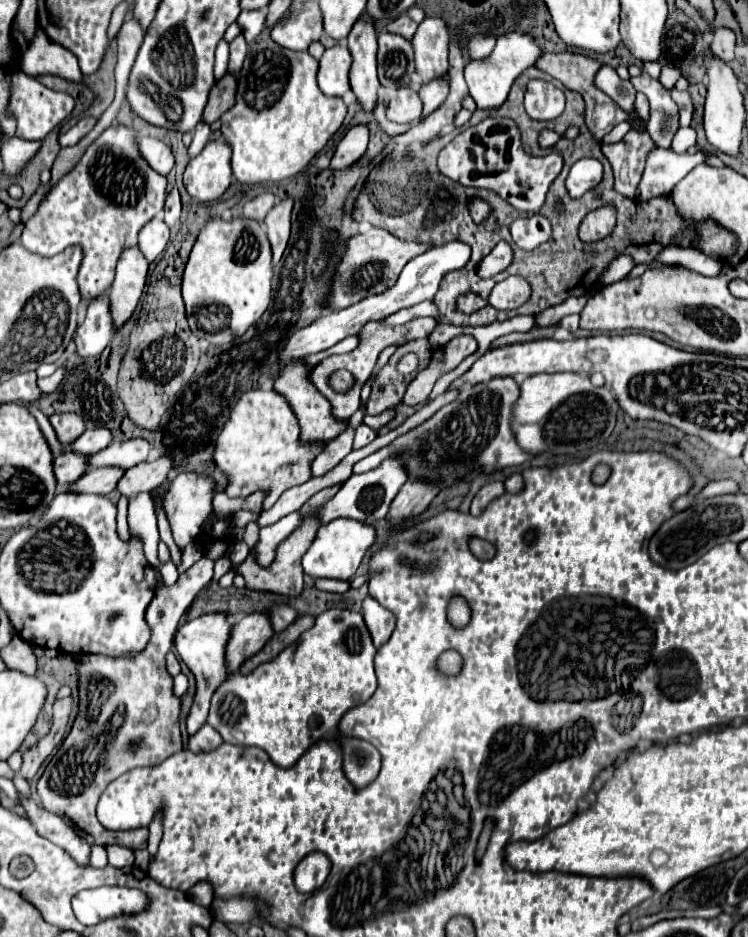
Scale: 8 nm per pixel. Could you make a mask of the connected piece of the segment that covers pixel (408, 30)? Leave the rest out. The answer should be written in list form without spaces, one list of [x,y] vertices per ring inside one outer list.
[[[402,14],[398,20],[394,20],[394,22],[390,22],[390,24],[386,26],[388,32],[392,32],[392,34],[400,34],[402,38],[408,38],[408,40],[414,36],[416,28],[418,28],[418,24],[414,24],[406,14]]]

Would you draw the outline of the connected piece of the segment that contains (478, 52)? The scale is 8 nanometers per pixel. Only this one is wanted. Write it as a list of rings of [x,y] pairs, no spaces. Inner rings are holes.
[[[484,34],[484,36],[474,36],[472,40],[470,40],[470,58],[486,58],[490,52],[492,52],[492,48],[494,48],[494,44],[496,44],[496,38],[494,36],[490,36],[490,34]]]

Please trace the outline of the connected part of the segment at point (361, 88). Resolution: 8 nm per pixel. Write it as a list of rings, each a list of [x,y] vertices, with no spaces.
[[[358,20],[348,34],[348,48],[352,54],[350,88],[356,94],[364,112],[372,112],[380,100],[380,82],[376,76],[376,32],[372,22]]]

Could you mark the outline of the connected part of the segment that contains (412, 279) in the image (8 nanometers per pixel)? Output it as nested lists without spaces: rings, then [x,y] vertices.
[[[452,240],[452,242],[446,242],[444,246],[432,246],[432,248],[428,248],[424,254],[412,258],[404,266],[404,270],[400,272],[396,284],[390,286],[388,290],[380,292],[378,296],[364,298],[364,300],[360,300],[360,302],[356,302],[356,304],[340,310],[340,312],[322,316],[322,318],[314,320],[310,326],[306,326],[306,328],[298,330],[296,334],[292,334],[292,338],[286,342],[286,346],[282,350],[282,362],[322,352],[322,350],[338,344],[342,338],[358,334],[368,322],[378,322],[384,316],[390,316],[390,314],[394,314],[394,312],[398,312],[402,308],[420,304],[424,300],[432,300],[432,296],[438,292],[438,286],[440,286],[444,274],[448,274],[452,270],[464,268],[468,264],[468,260],[470,260],[470,246],[464,244],[464,242],[460,242],[460,240]]]

